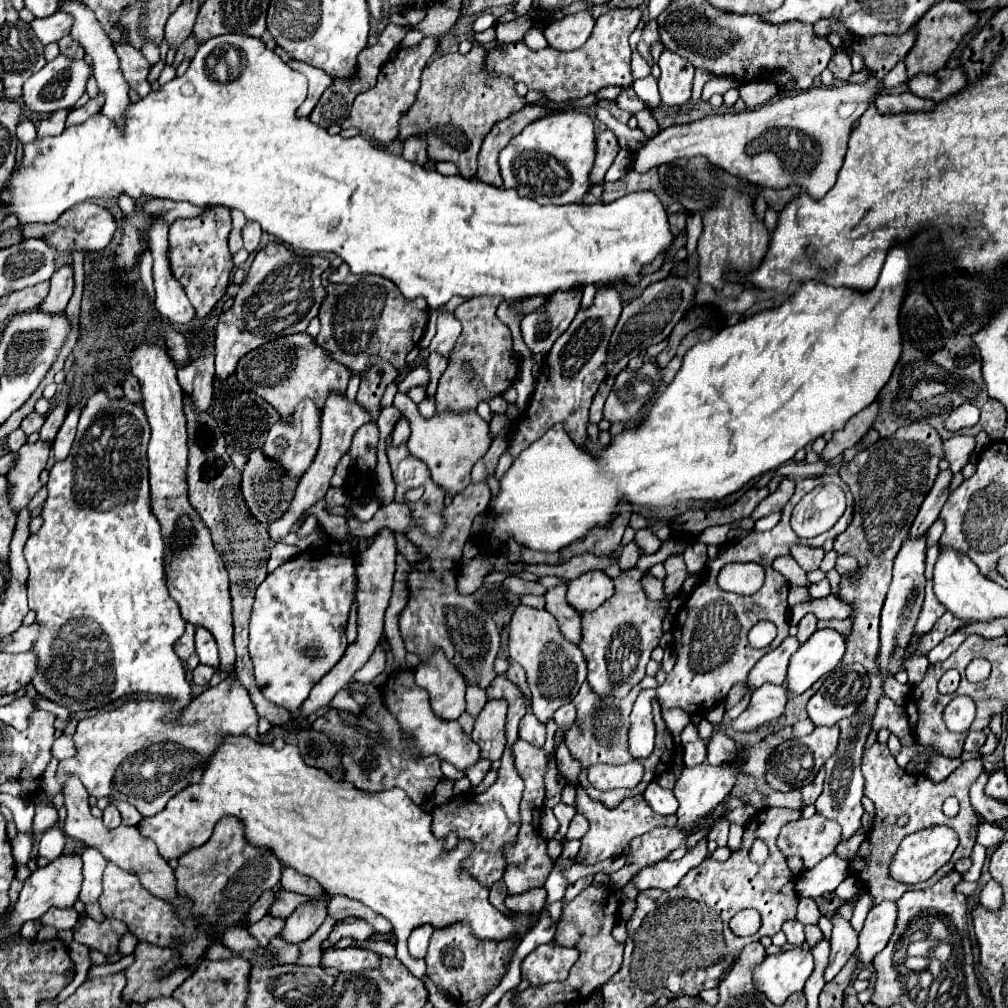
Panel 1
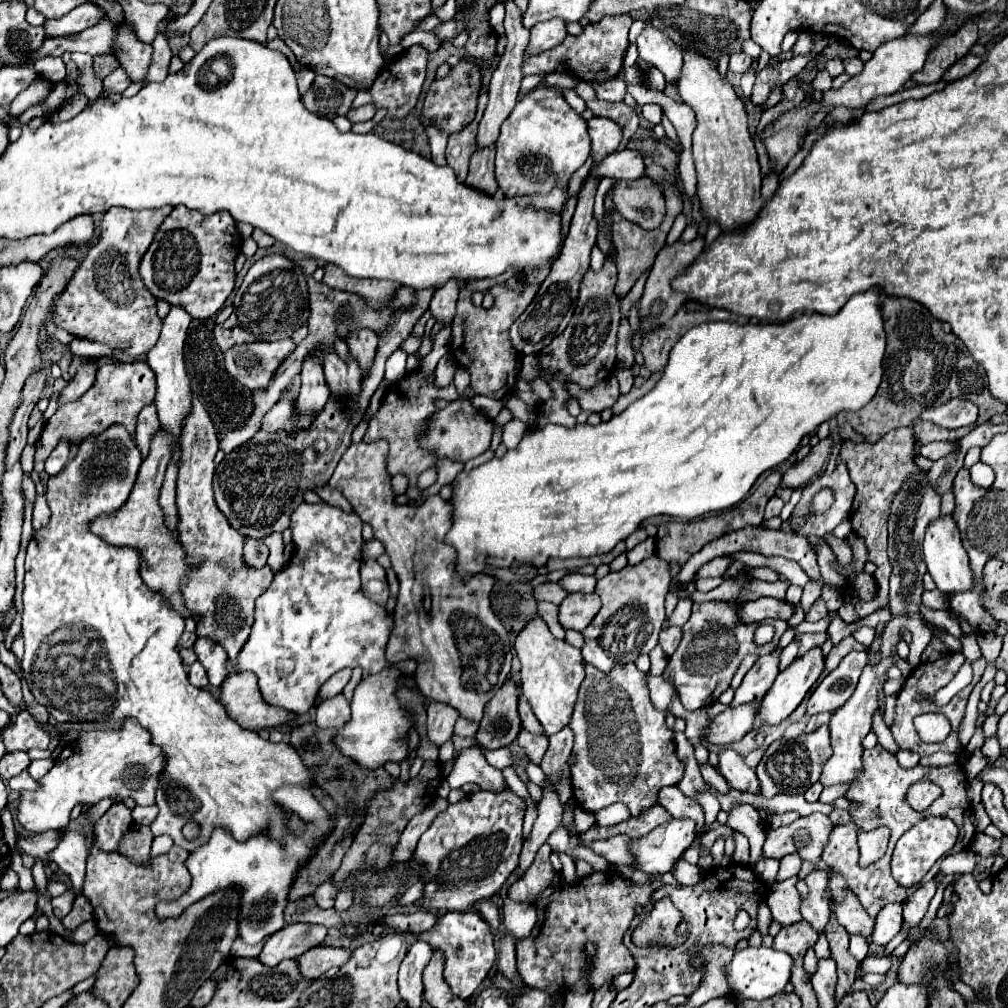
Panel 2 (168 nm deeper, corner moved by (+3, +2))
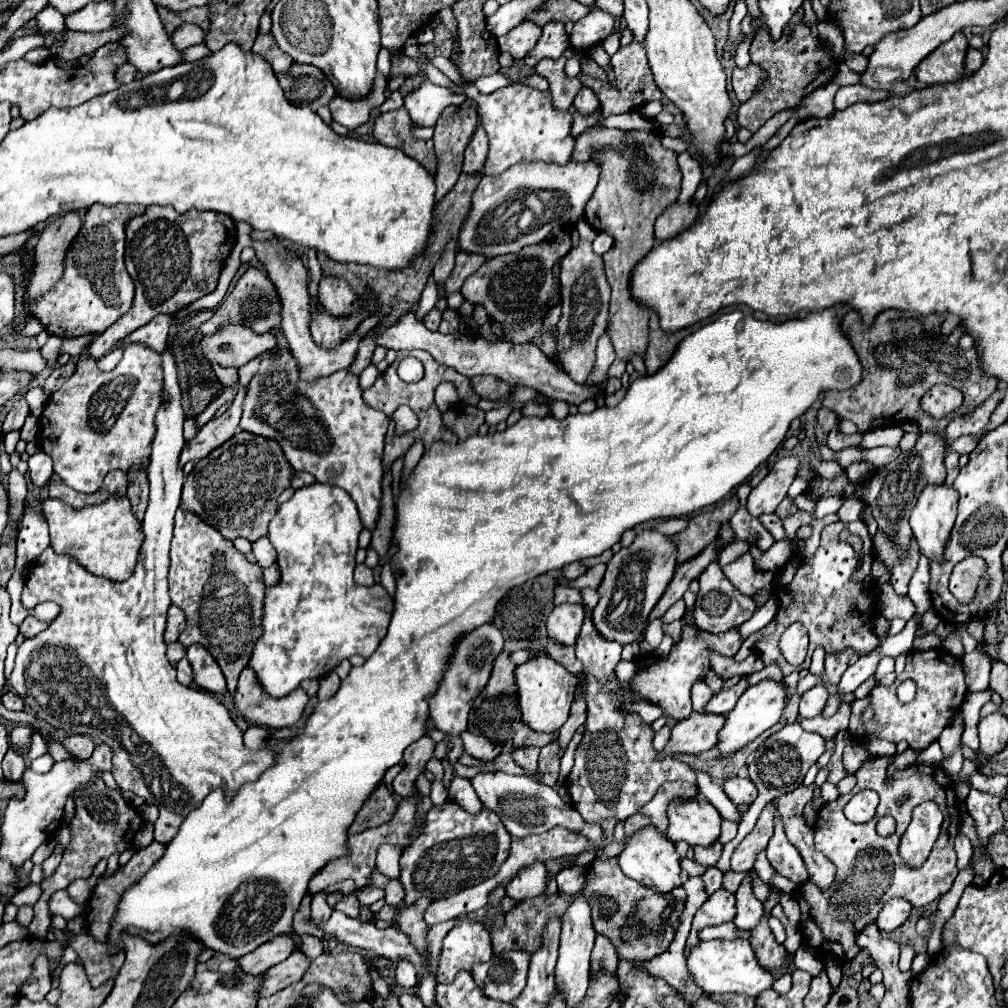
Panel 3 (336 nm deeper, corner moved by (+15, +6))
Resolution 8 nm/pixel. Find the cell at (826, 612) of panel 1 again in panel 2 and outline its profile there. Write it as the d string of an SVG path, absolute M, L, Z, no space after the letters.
M756 599L756 601L746 601L740 603L736 609L736 615L742 623L762 623L764 619L788 619L794 613L794 605L778 601L778 599Z

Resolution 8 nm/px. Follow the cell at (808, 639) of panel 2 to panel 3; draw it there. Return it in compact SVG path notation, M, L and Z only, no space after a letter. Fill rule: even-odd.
M852 521L852 523L832 523L826 525L822 529L822 543L818 547L818 551L810 557L792 557L784 569L778 573L778 583L774 589L774 595L778 597L778 627L772 635L762 637L756 643L756 651L760 651L760 659L764 663L778 663L784 677L790 673L798 673L806 667L810 667L810 657L812 651L822 645L826 649L826 653L836 653L844 647L852 647L856 651L872 651L880 641L876 639L876 635L870 631L872 629L872 621L874 621L874 603L876 599L872 597L872 593L864 593L862 591L862 581L870 575L870 567L874 561L874 549L872 549L872 539L868 535L868 529L864 527L862 521ZM842 529L852 531L854 535L858 535L864 541L864 551L862 557L858 557L854 553L854 549L840 541L838 535ZM860 563L860 567L858 567ZM872 609L872 613L870 613ZM794 623L802 623L808 629L808 637L810 637L810 645L808 645L808 655L804 659L802 665L794 667L790 665L780 647L780 635Z

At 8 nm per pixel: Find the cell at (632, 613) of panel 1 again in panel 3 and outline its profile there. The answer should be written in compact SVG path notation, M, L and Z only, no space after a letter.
M648 529L640 531L630 547L614 553L598 587L600 601L592 609L592 623L606 641L632 643L642 639L654 605L660 601L668 583L672 581L672 573L676 567L674 559L676 547L666 539L666 535Z

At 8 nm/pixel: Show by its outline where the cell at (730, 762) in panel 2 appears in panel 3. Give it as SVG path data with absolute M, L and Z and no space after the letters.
M730 777L724 781L724 793L730 797L732 803L740 805L740 803L752 803L758 795L756 787L752 785L750 779L742 779L742 777Z

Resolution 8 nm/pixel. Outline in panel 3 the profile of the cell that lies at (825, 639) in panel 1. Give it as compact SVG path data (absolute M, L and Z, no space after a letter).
M762 679L756 685L750 685L744 695L738 699L736 707L726 715L726 725L720 731L718 745L720 745L720 755L732 755L746 743L754 741L758 735L762 735L766 729L770 729L778 719L782 717L782 711L788 701L788 685L784 681L774 681L774 679Z

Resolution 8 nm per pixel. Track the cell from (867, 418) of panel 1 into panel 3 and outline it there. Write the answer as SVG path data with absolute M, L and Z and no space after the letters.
M788 455L788 457L780 459L772 467L772 471L748 495L746 505L748 505L748 511L750 511L752 517L758 517L762 513L774 513L774 509L786 497L788 487L796 479L798 467L800 467L800 459L794 457L794 455Z

